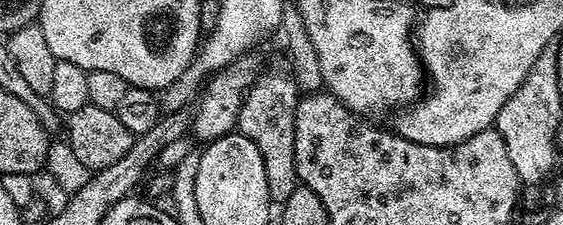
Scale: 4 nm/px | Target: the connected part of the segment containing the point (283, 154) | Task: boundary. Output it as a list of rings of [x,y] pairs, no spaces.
[[[287,72],[260,73],[251,89],[243,95],[237,130],[253,140],[253,144],[257,144],[257,152],[261,152],[261,160],[265,160],[265,180],[269,180],[269,196],[275,204],[289,200],[289,196],[293,196],[293,192],[301,184],[295,159],[295,110],[299,107],[299,100],[295,80]]]

